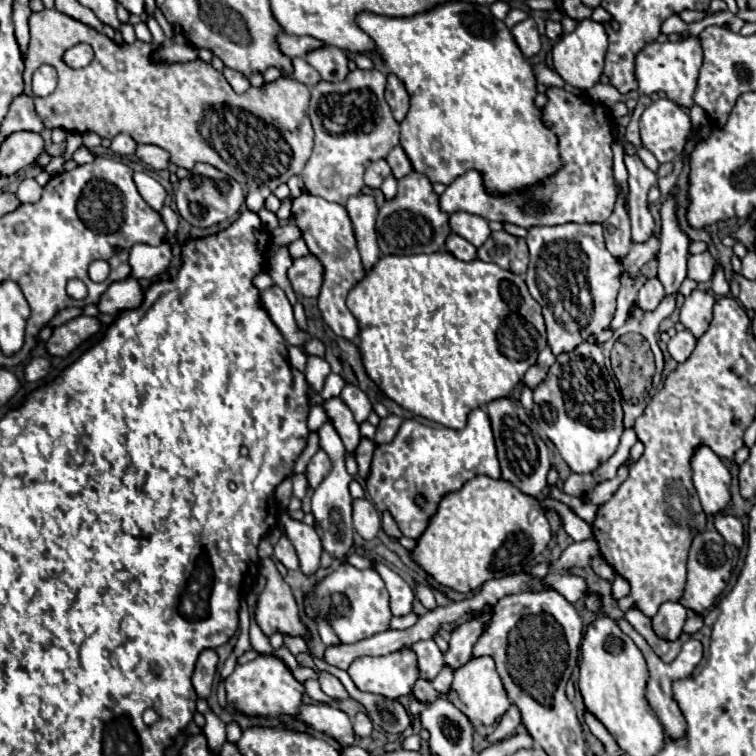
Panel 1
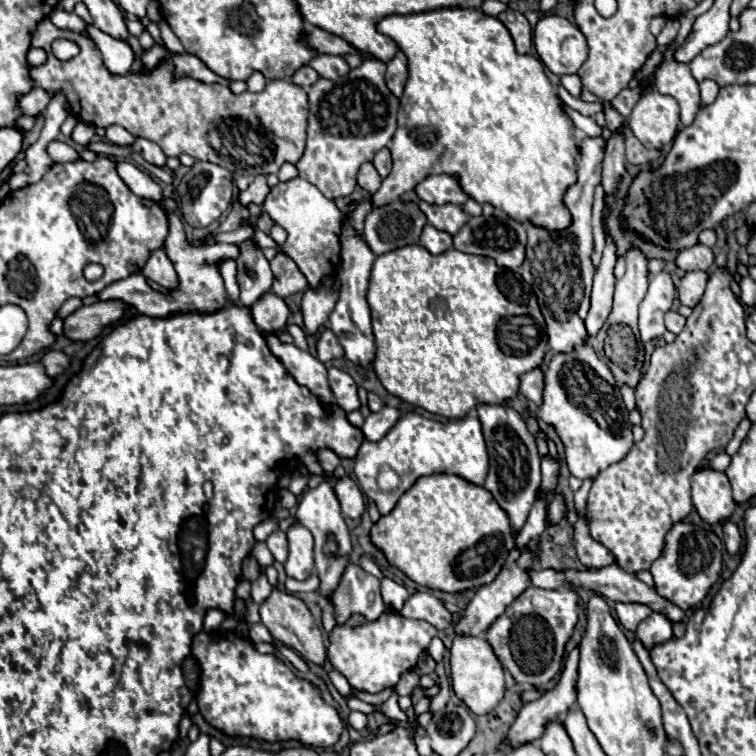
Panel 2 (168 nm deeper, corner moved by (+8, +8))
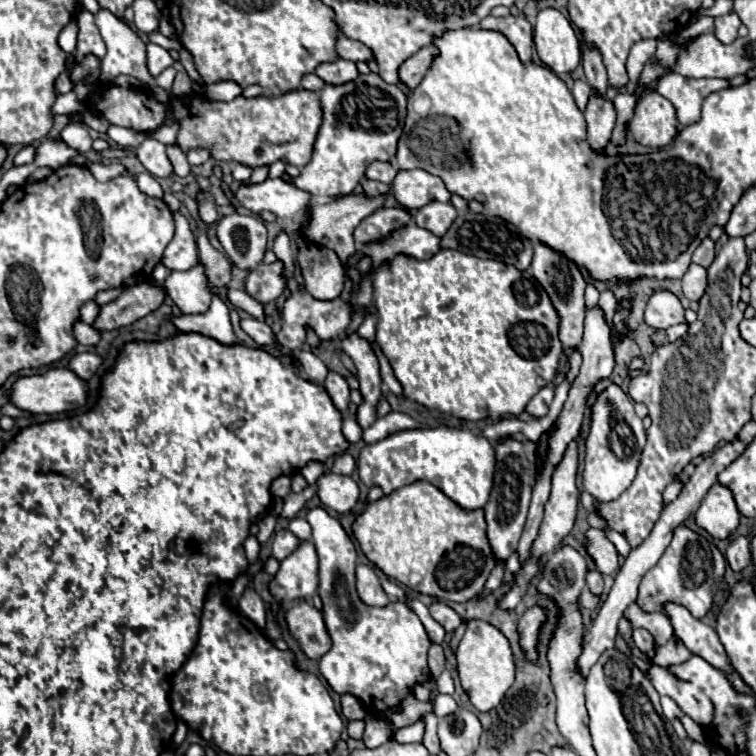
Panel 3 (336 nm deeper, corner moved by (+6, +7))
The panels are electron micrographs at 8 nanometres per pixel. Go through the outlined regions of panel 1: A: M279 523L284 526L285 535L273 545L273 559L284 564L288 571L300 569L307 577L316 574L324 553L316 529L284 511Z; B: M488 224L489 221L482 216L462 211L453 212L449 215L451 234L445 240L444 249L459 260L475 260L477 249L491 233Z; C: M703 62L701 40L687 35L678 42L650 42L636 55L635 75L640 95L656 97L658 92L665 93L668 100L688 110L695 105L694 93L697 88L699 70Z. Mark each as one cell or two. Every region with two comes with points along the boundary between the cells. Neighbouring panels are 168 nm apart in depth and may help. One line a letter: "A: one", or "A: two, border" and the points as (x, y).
A: two, border (285, 534), (285, 537), (293, 545), (299, 568)
B: two, border (451, 233), (463, 237), (476, 249)
C: one

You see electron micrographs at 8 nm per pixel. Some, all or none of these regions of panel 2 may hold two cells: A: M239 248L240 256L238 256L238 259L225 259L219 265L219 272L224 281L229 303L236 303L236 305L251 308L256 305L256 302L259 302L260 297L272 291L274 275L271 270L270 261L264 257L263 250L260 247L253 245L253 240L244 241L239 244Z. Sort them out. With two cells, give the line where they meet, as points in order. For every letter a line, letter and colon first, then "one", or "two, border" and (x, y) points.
A: two, border (235, 260), (237, 269), (236, 279), (239, 287), (238, 299), (241, 304)

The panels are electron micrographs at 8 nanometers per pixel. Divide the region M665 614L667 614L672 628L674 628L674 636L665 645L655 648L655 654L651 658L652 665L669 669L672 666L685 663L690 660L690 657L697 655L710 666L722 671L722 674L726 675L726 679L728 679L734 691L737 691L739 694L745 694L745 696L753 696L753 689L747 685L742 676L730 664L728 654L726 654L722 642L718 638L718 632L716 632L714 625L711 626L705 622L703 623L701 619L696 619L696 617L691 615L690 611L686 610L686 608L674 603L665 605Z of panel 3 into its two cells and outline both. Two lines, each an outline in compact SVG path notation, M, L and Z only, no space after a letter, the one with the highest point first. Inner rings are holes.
M674 603L665 605L665 614L674 628L674 636L678 637L693 655L697 655L710 666L722 671L734 691L745 696L753 696L753 689L730 664L728 654L718 638L714 625L703 623L701 619L691 615L686 608Z
M673 636L665 645L655 648L655 654L651 658L652 665L669 669L672 666L681 665L690 660L693 654L684 643Z

